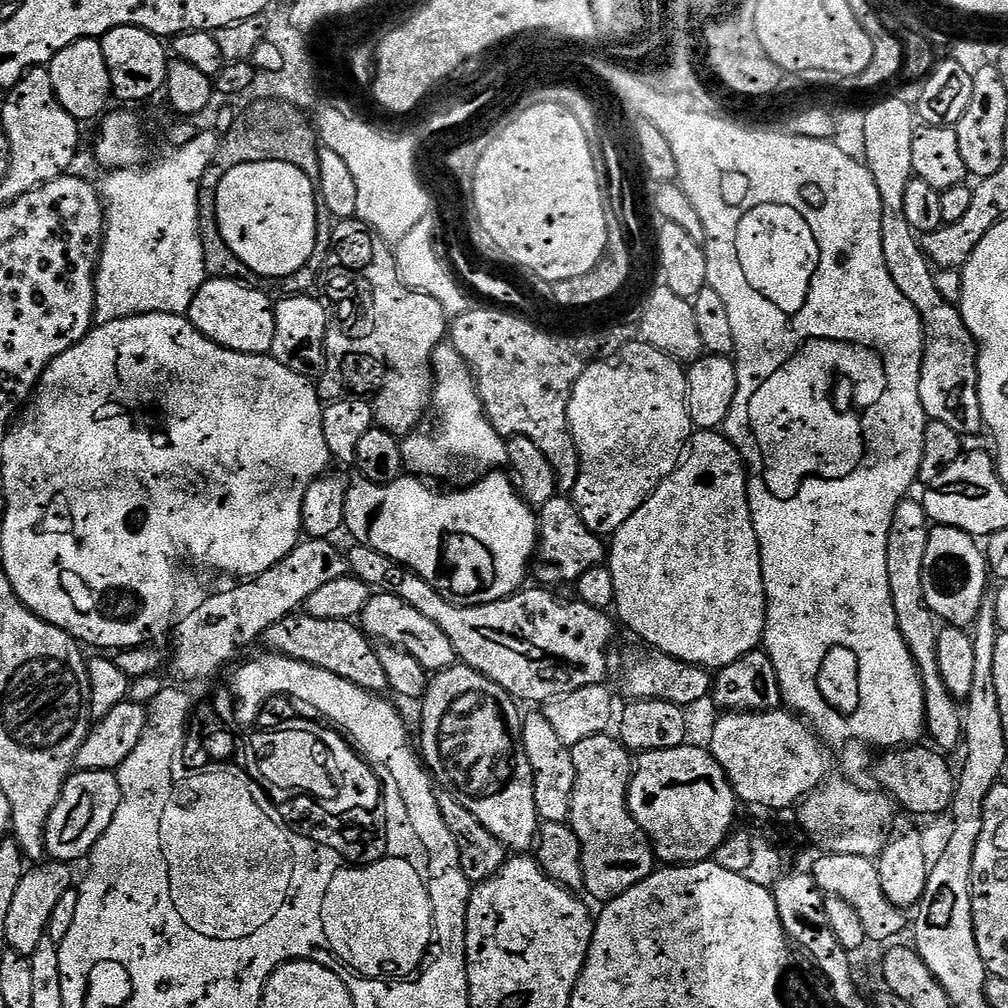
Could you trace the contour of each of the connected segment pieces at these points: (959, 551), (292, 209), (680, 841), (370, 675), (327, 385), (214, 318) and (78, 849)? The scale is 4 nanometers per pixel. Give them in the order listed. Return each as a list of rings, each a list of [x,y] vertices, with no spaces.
[[[936,526],[929,531],[926,558],[922,558],[922,594],[926,594],[926,606],[945,625],[967,629],[975,624],[982,602],[989,595],[988,580],[988,559],[977,537],[957,528]]]
[[[270,160],[270,161],[249,161],[247,164],[234,165],[228,170],[225,177],[222,178],[221,184],[217,188],[217,224],[220,227],[222,238],[226,242],[226,246],[230,246],[230,250],[248,269],[252,272],[253,277],[268,277],[272,280],[282,279],[284,276],[292,275],[298,270],[308,265],[308,260],[315,252],[316,242],[316,225],[318,221],[318,188],[310,177],[304,173],[305,169],[298,164],[287,164],[286,162]]]
[[[685,742],[676,748],[641,752],[635,757],[632,781],[628,787],[628,809],[652,841],[657,861],[665,865],[697,864],[699,860],[713,859],[715,852],[733,831],[736,804],[738,797],[728,776],[707,747],[695,748],[692,742]]]
[[[297,610],[274,622],[274,626],[264,632],[262,644],[268,647],[265,649],[269,653],[289,656],[310,666],[330,670],[330,674],[338,674],[338,678],[346,678],[346,682],[364,688],[367,692],[384,694],[389,691],[386,670],[382,670],[382,661],[376,653],[377,645],[359,623],[351,620],[314,618],[307,611]]]
[[[350,219],[335,225],[333,230],[331,259],[337,260],[344,269],[336,284],[336,293],[331,303],[334,311],[328,322],[326,334],[326,362],[324,373],[318,378],[318,391],[325,401],[343,400],[345,396],[367,398],[372,405],[372,415],[379,427],[403,438],[421,427],[424,411],[429,411],[432,402],[434,374],[428,362],[436,347],[445,343],[450,332],[450,316],[438,298],[430,298],[425,292],[407,288],[396,269],[393,249],[381,240],[367,224]]]
[[[205,279],[186,315],[203,336],[223,348],[262,356],[271,353],[274,342],[274,300],[259,287],[248,287],[238,280]]]
[[[77,771],[69,776],[64,783],[62,794],[54,806],[54,810],[48,819],[48,830],[46,833],[46,852],[56,862],[83,861],[91,853],[93,846],[106,834],[110,822],[114,822],[114,814],[120,805],[120,783],[116,781],[116,772],[82,772]]]

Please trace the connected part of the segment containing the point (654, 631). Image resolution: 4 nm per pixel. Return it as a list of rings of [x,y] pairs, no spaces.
[[[696,430],[689,436],[687,444],[684,445],[684,454],[680,457],[679,464],[676,465],[670,475],[664,479],[655,490],[652,491],[651,498],[641,506],[634,515],[626,521],[620,529],[618,529],[610,540],[610,551],[606,556],[606,567],[610,570],[610,574],[614,578],[614,598],[616,599],[614,605],[615,615],[620,615],[619,623],[629,628],[636,636],[641,636],[646,643],[649,644],[649,649],[657,652],[664,653],[665,656],[672,656],[675,660],[681,660],[687,664],[698,664],[702,668],[709,670],[719,670],[730,666],[730,662],[734,662],[738,658],[742,658],[746,654],[757,651],[761,647],[764,638],[764,623],[766,622],[766,594],[764,593],[764,579],[762,578],[762,558],[760,557],[760,547],[758,546],[758,538],[756,537],[756,531],[754,530],[754,522],[752,521],[752,511],[748,505],[748,474],[744,466],[744,459],[740,456],[740,452],[736,449],[731,442],[728,441],[728,437],[721,434],[716,430]]]

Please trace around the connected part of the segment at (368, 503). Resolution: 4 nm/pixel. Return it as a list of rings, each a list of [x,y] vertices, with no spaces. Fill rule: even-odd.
[[[502,470],[487,471],[478,482],[472,486],[460,490],[442,490],[440,486],[426,481],[423,477],[411,474],[402,474],[398,479],[391,480],[389,483],[376,484],[369,480],[358,478],[357,481],[347,485],[346,514],[344,515],[345,531],[350,532],[361,547],[374,549],[376,553],[382,554],[391,560],[398,561],[404,567],[408,567],[412,572],[418,573],[424,581],[430,582],[444,596],[452,598],[456,604],[489,604],[492,601],[505,600],[511,595],[515,595],[522,587],[528,568],[528,562],[533,561],[539,543],[539,517],[531,504],[521,495],[515,481]]]

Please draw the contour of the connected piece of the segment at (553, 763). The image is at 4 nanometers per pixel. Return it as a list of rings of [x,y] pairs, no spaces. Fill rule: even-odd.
[[[536,710],[533,716],[524,716],[522,742],[526,746],[526,758],[530,762],[530,770],[534,774],[534,802],[536,812],[545,824],[558,822],[567,824],[572,819],[572,803],[574,802],[574,758],[572,749],[558,736],[554,726],[547,720],[545,713]]]

